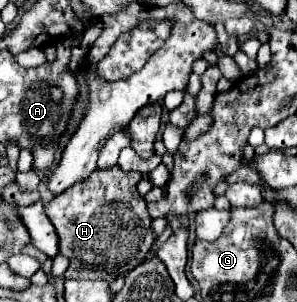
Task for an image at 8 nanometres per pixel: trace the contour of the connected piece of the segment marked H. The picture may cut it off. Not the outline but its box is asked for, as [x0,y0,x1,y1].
[45,166,157,282]

